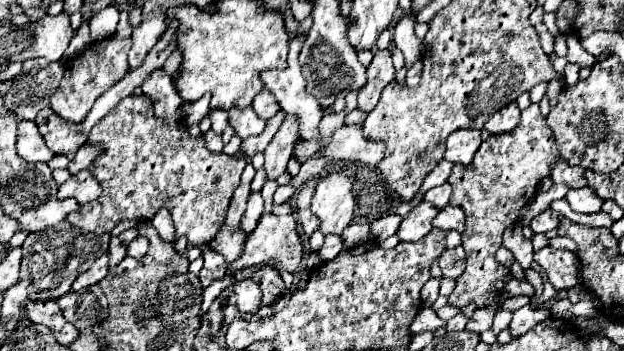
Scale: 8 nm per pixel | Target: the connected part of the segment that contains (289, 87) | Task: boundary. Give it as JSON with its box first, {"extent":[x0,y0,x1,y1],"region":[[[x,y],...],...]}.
{"extent":[262,36,324,140],"region":[[[296,36],[292,42],[290,42],[290,54],[288,54],[288,68],[284,70],[266,70],[262,72],[262,82],[264,82],[264,88],[270,90],[276,100],[280,102],[280,108],[286,112],[286,114],[292,114],[298,118],[298,126],[300,126],[300,136],[304,140],[316,140],[318,138],[318,124],[320,124],[320,118],[324,116],[324,108],[318,104],[318,100],[314,96],[310,96],[306,92],[306,80],[302,76],[302,70],[300,70],[300,64],[298,64],[298,52],[302,48],[302,40],[306,36]]]}

